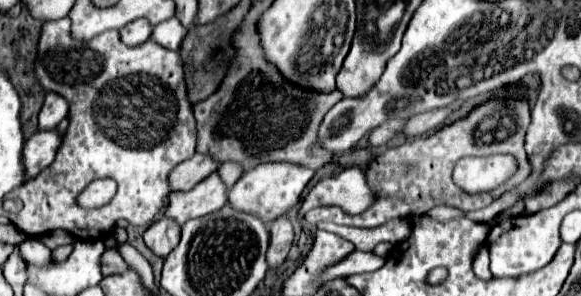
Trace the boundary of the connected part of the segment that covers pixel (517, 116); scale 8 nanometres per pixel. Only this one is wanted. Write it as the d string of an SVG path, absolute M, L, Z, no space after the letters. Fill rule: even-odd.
M525 95L517 97L493 97L479 107L475 107L467 117L441 127L429 137L413 139L401 147L393 147L379 155L367 169L367 181L379 193L373 207L363 215L343 215L339 207L319 207L315 213L307 213L305 221L333 221L337 225L351 227L379 227L395 217L409 217L411 213L423 213L435 205L449 205L461 211L475 211L479 203L475 197L465 195L455 187L451 171L457 159L465 155L493 155L493 153L517 153L517 157L527 157L523 143L525 133L531 123L529 99Z

